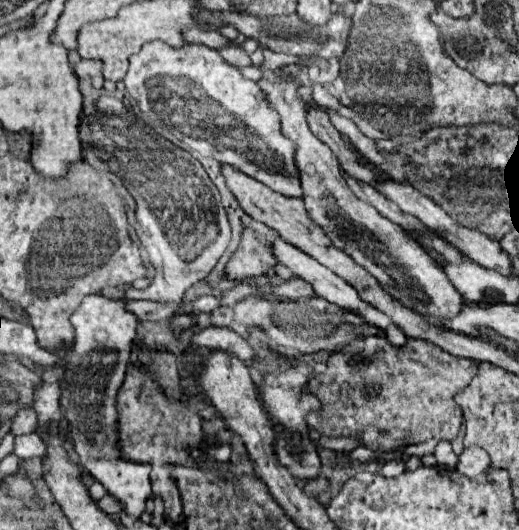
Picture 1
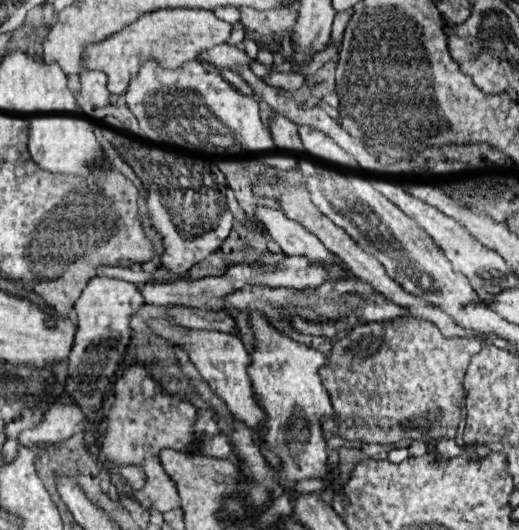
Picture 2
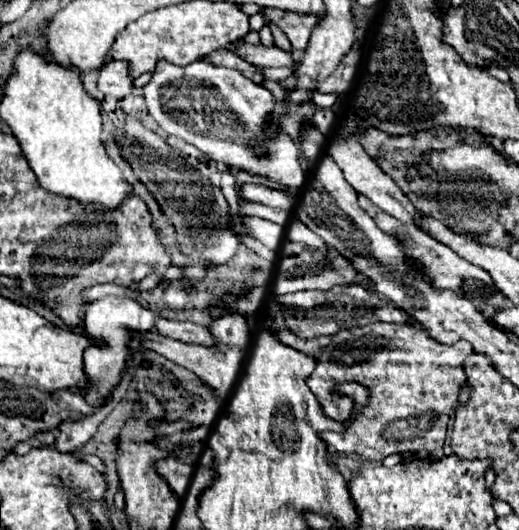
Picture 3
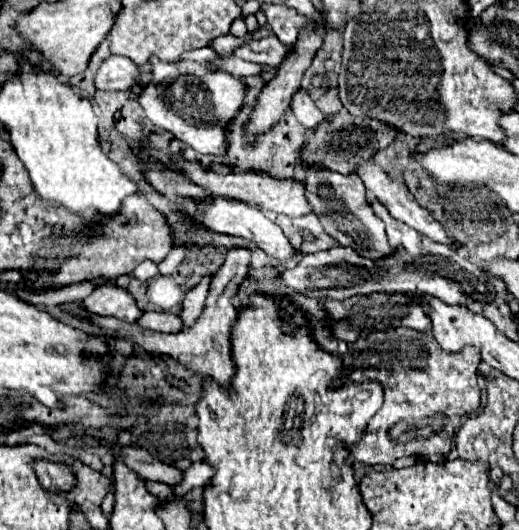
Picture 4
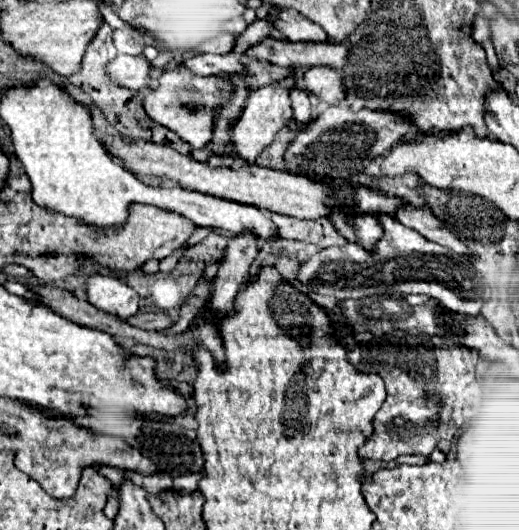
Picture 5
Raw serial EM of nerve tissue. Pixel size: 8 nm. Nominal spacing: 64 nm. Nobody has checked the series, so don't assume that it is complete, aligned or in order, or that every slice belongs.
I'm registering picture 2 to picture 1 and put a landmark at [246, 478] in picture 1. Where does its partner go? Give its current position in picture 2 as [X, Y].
[248, 470]

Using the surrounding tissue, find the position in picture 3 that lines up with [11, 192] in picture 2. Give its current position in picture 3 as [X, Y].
[15, 207]

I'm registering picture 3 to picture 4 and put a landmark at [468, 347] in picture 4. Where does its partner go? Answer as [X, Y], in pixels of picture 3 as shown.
[459, 343]

